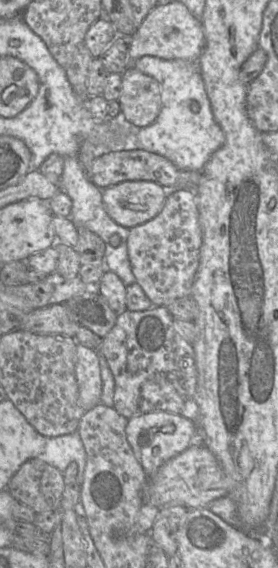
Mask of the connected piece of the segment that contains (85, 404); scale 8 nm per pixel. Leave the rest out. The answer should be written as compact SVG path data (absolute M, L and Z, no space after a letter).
M81 344L76 345L75 376L79 391L79 404L88 411L100 402L102 379L99 353Z

